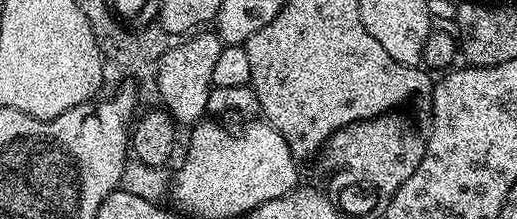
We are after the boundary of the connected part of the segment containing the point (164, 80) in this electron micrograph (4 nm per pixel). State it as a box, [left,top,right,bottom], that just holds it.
[156,32,225,127]

